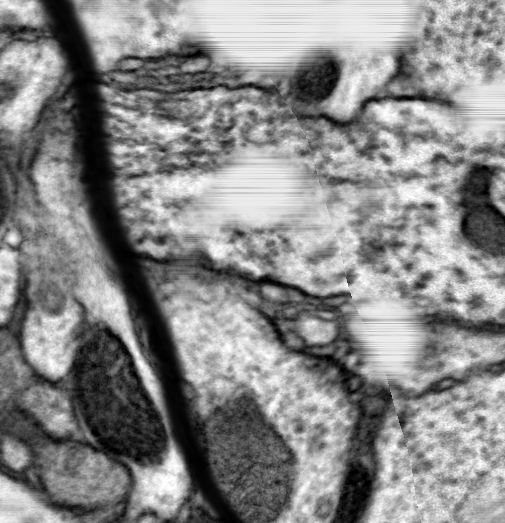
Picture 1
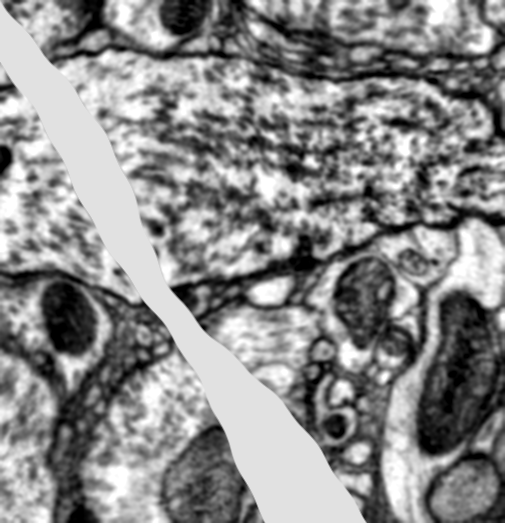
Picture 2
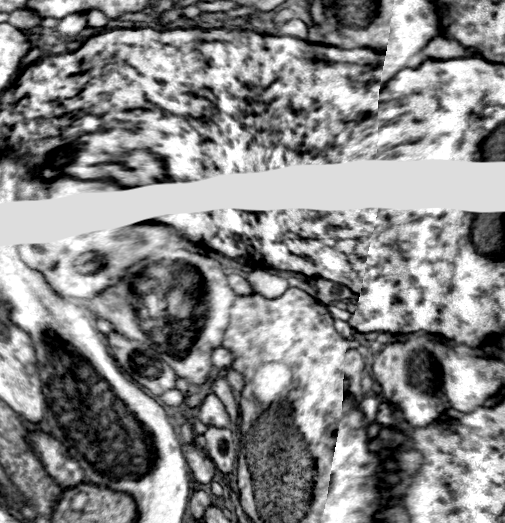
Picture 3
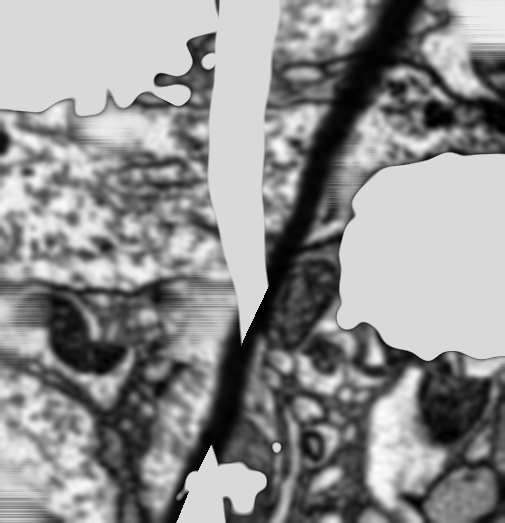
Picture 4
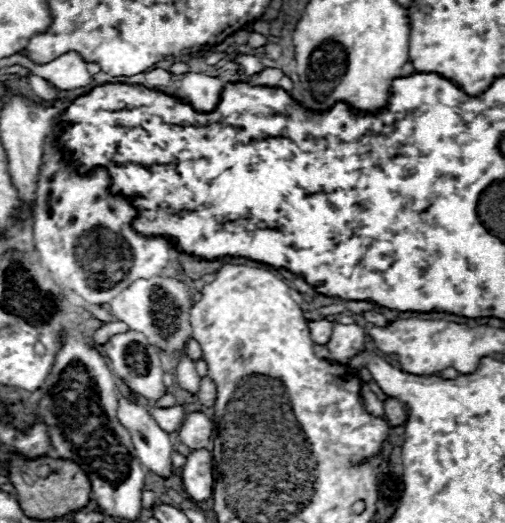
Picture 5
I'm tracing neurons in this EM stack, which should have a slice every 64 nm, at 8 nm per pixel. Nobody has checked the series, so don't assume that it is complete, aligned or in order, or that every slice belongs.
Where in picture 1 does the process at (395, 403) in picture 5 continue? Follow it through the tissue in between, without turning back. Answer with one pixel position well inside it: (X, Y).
(374, 404)

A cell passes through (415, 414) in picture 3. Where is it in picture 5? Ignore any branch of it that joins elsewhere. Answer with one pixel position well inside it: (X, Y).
(424, 347)

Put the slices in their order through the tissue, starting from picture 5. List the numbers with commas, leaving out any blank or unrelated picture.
5, 1, 3, 2, 4

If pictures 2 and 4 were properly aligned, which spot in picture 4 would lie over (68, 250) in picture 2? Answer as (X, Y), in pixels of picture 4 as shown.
(53, 257)

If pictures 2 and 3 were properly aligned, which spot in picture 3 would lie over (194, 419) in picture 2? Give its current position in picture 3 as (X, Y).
(305, 400)

